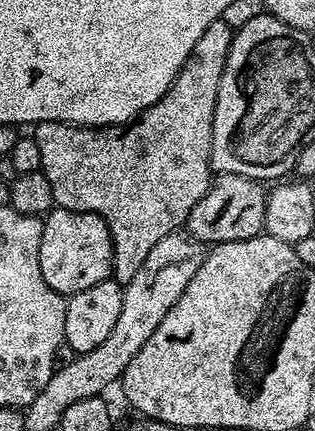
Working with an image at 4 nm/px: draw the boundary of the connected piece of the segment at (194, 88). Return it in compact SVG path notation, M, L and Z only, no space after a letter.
M211 20L202 30L200 42L188 53L184 66L170 81L170 89L162 93L150 108L141 109L137 118L128 124L113 126L71 126L60 122L44 122L33 129L36 146L40 146L41 172L52 186L55 205L77 212L91 212L102 216L114 244L113 279L125 285L132 282L136 270L144 266L144 258L160 238L171 236L185 225L192 206L204 198L210 189L212 169L212 122L220 90L220 78L224 78L224 66L228 62L228 50L232 46L235 29L222 20Z

